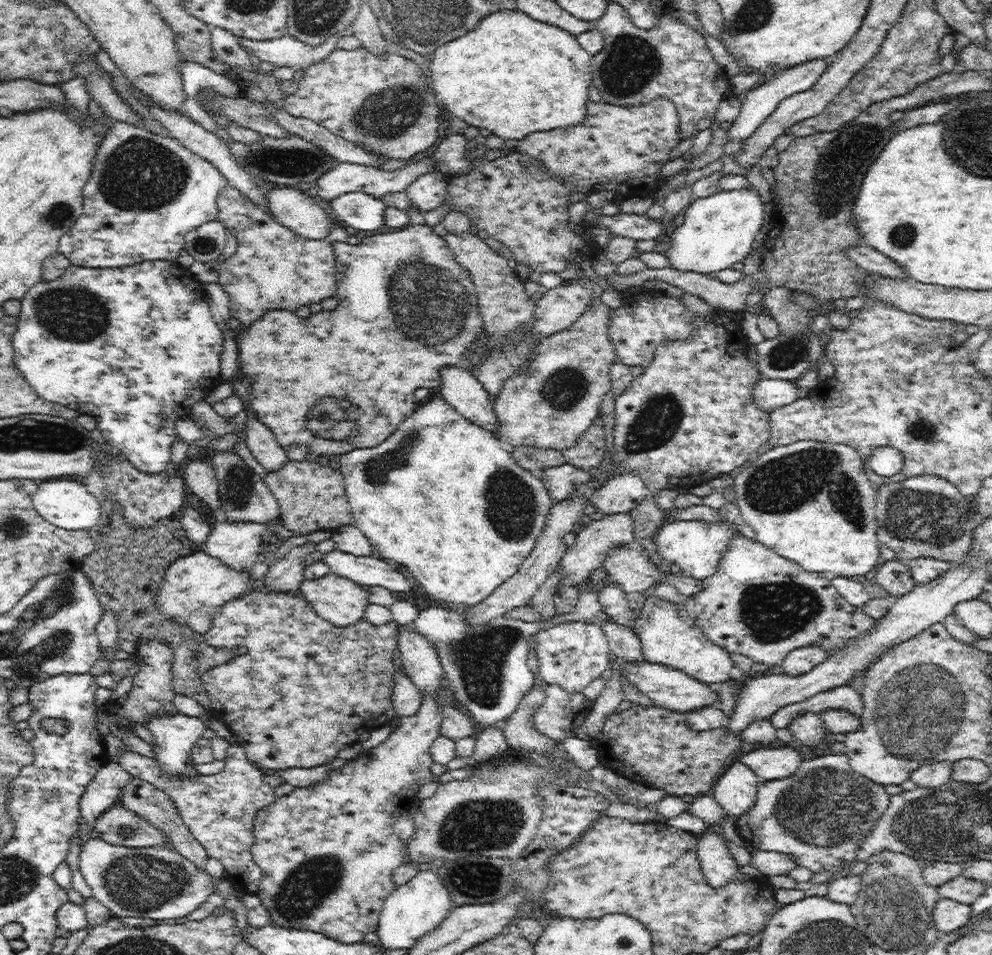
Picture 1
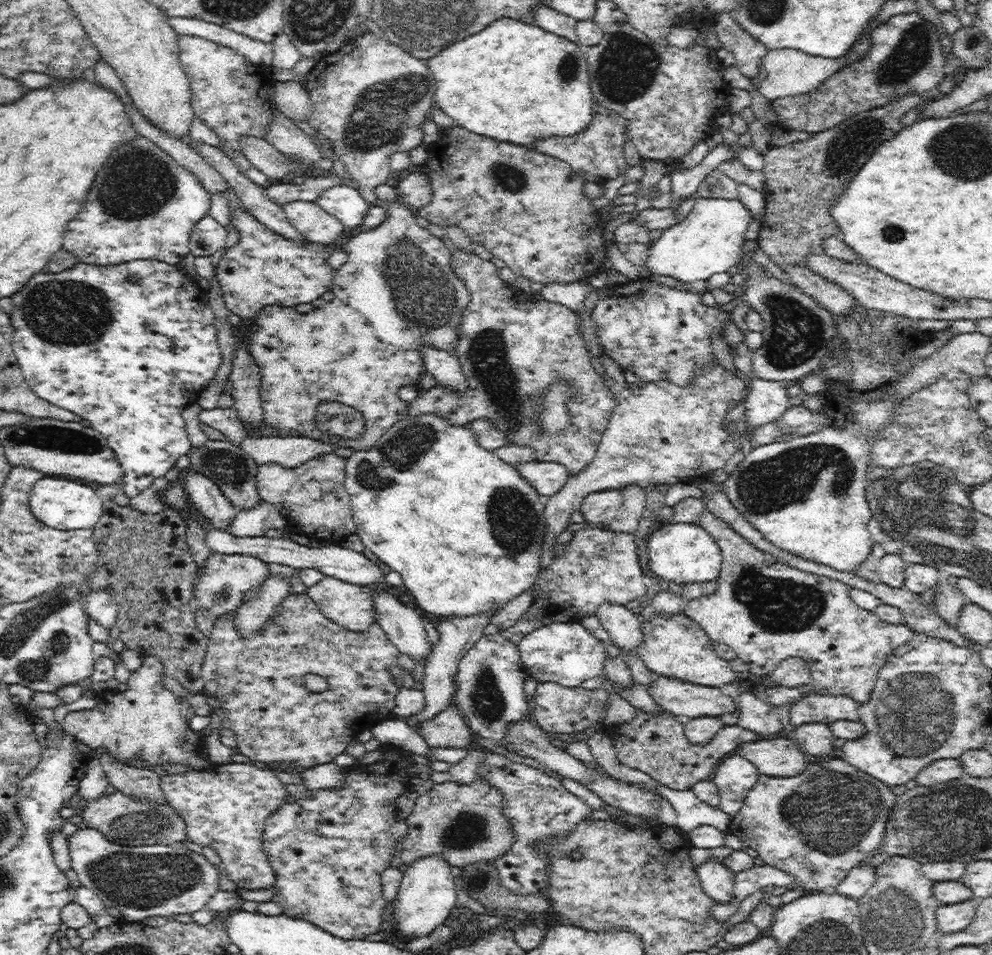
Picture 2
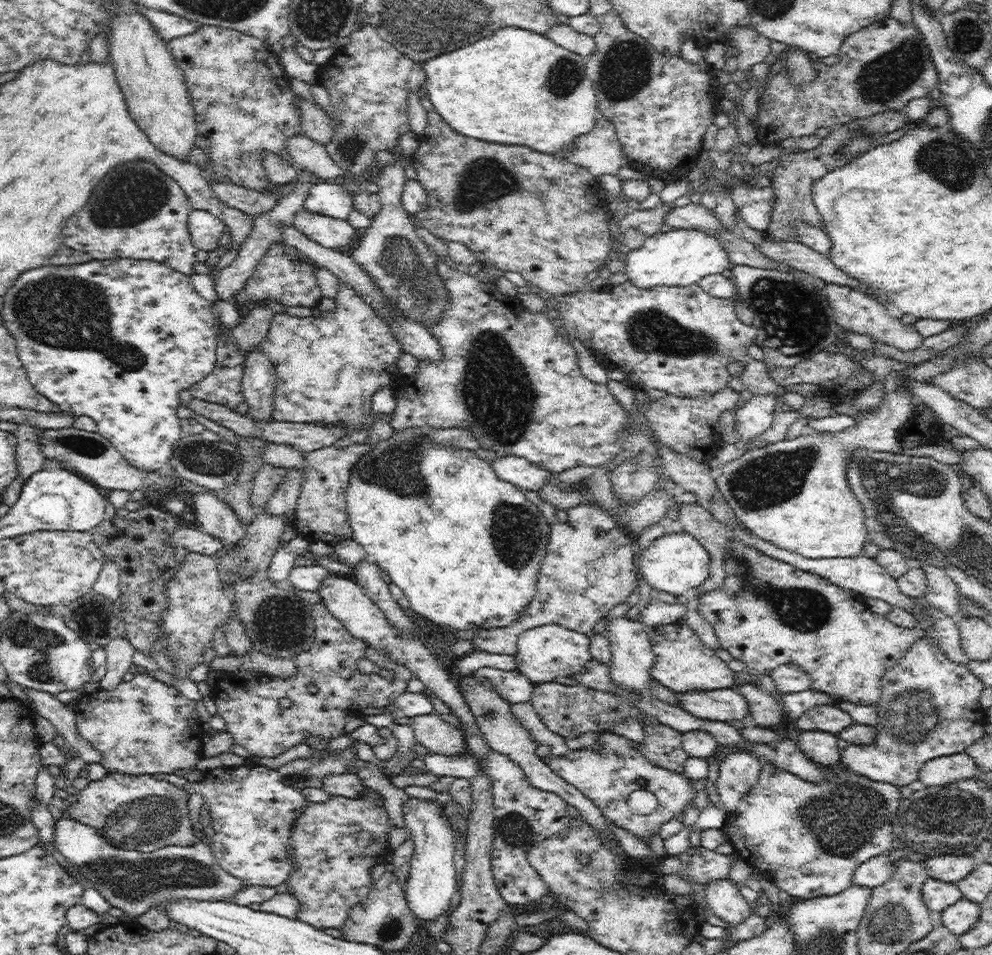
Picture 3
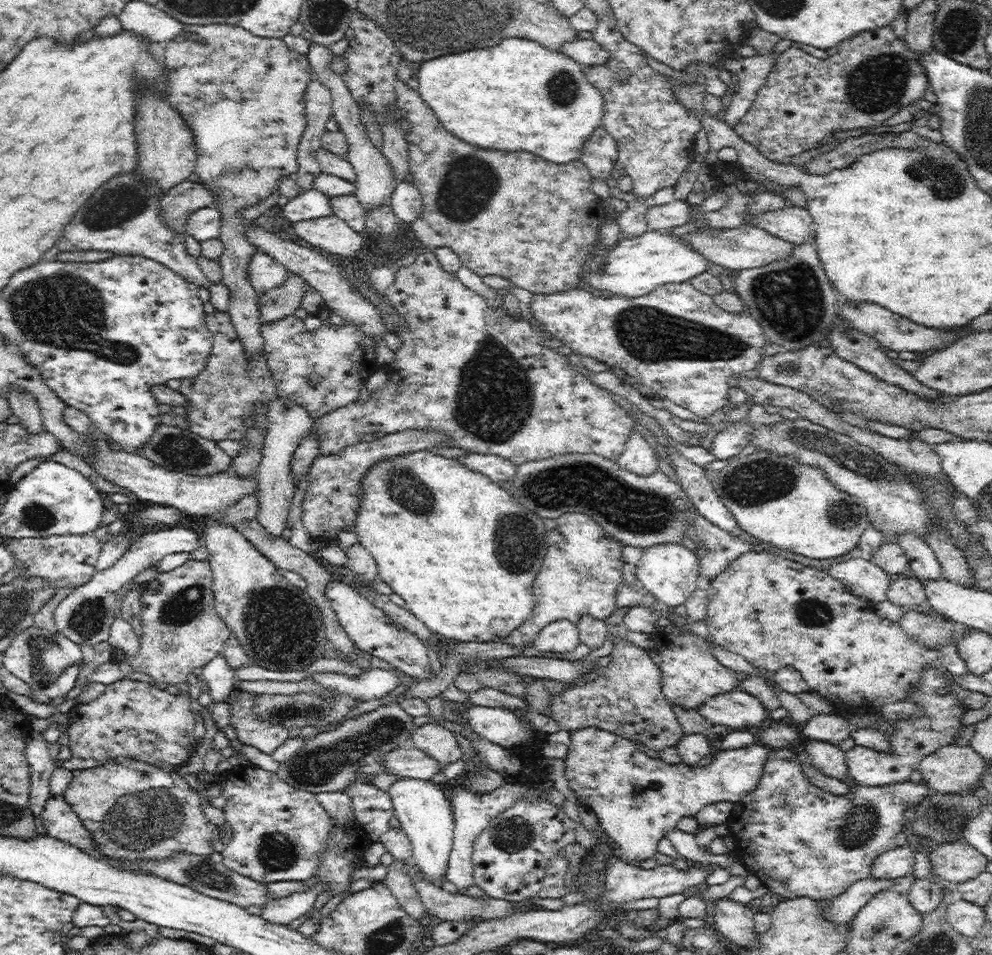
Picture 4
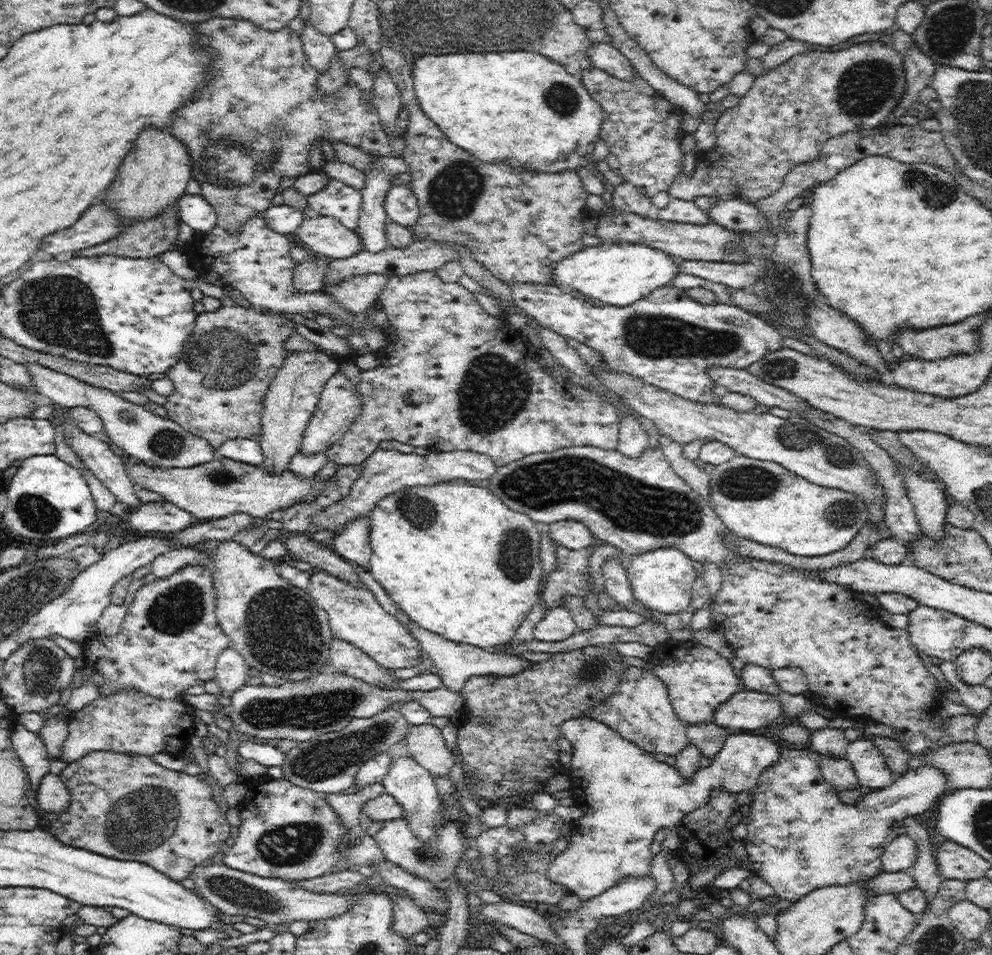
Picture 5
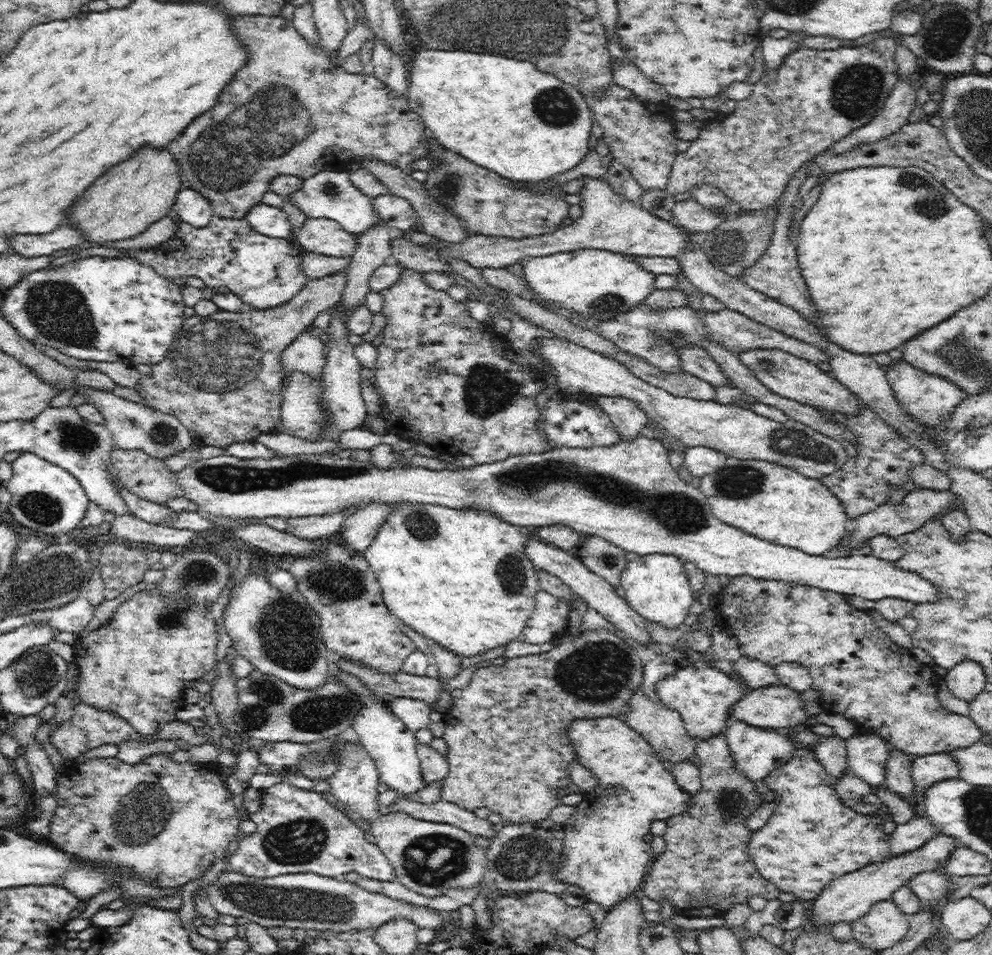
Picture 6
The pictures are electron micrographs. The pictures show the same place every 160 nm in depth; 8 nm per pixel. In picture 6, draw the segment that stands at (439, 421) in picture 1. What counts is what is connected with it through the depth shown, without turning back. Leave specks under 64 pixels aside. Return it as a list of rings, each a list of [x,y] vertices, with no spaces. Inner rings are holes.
[[[399,502],[392,505],[386,522],[380,527],[380,531],[372,545],[364,550],[363,555],[366,557],[370,568],[375,572],[378,582],[381,586],[383,601],[391,614],[400,623],[408,625],[416,632],[426,638],[431,638],[442,647],[459,657],[474,656],[492,650],[497,646],[507,645],[511,640],[522,639],[524,627],[535,608],[534,596],[540,591],[538,577],[536,577],[536,568],[526,555],[526,544],[531,540],[531,535],[522,527],[507,523],[502,518],[492,515],[486,509],[470,508],[448,508],[438,504]]]

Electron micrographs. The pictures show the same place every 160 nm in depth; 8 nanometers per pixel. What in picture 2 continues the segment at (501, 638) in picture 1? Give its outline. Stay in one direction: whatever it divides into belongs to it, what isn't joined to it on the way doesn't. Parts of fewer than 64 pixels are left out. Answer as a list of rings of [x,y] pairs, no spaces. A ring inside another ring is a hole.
[[[500,631],[482,635],[458,663],[453,703],[465,716],[473,734],[492,738],[505,746],[507,726],[531,711],[531,704],[526,702],[524,694],[527,678],[518,644],[506,639]]]

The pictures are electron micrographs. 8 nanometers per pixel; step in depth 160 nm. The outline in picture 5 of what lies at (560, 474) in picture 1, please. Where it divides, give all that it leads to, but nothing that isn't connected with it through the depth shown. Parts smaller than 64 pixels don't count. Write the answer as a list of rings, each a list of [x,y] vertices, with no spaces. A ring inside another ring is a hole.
[[[379,449],[371,453],[362,466],[363,472],[360,479],[353,482],[350,492],[342,500],[330,504],[328,508],[324,508],[312,516],[310,521],[323,528],[323,536],[335,535],[340,526],[346,524],[347,521],[350,522],[356,516],[368,516],[379,500],[390,494],[397,494],[406,487],[432,486],[454,479],[461,479],[461,481],[487,480],[497,470],[490,456],[471,450],[430,451],[428,455],[420,456],[416,453],[400,453],[395,449]]]

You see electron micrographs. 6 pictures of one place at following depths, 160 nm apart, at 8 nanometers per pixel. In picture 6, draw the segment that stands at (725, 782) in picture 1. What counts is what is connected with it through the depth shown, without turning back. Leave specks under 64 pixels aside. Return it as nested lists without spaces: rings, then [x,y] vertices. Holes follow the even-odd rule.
[[[728,717],[725,722],[728,729],[725,732],[727,743],[734,759],[735,767],[748,779],[765,779],[775,768],[781,767],[790,760],[798,748],[786,734],[779,734],[775,729],[764,729],[746,724],[741,720]],[[624,718],[573,720],[569,724],[568,734],[579,763],[592,772],[597,779],[597,785],[594,790],[581,793],[582,798],[575,806],[576,811],[563,824],[565,835],[562,862],[557,872],[558,879],[582,888],[588,902],[598,903],[608,912],[638,890],[647,876],[647,868],[655,853],[650,843],[644,841],[644,836],[650,833],[652,821],[665,820],[690,810],[693,795],[676,783],[670,770],[662,765],[662,758],[652,745],[644,740],[639,732],[630,728]]]

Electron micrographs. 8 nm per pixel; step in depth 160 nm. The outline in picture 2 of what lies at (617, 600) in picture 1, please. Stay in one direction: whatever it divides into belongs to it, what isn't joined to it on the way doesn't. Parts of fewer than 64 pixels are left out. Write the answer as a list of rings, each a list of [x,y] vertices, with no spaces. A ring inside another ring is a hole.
[[[603,602],[595,614],[608,632],[610,642],[624,653],[636,651],[642,642],[642,623],[636,611],[625,605]]]

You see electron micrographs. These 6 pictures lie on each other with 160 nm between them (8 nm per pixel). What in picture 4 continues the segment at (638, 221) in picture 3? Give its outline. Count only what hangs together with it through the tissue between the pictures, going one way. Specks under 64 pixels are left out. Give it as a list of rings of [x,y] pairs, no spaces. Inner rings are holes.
[[[674,200],[669,204],[650,204],[646,213],[647,225],[652,231],[668,231],[672,226],[682,226],[691,220],[691,205]]]

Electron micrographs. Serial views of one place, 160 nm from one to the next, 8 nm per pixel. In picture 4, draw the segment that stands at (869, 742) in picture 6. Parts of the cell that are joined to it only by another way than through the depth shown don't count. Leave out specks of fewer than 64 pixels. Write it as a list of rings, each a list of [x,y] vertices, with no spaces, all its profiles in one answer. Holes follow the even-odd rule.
[[[931,663],[926,668],[922,683],[915,686],[907,698],[922,708],[922,714],[918,718],[899,719],[893,724],[895,731],[889,737],[891,751],[878,752],[857,745],[847,750],[845,755],[850,781],[871,787],[906,782],[914,770],[919,770],[925,756],[946,744],[955,744],[954,736],[964,728],[960,722],[967,710],[962,709],[963,703],[956,697],[956,693],[951,691],[948,694],[940,694],[941,688],[950,687],[953,683],[952,676],[938,672],[936,663]]]

